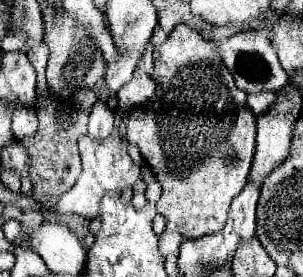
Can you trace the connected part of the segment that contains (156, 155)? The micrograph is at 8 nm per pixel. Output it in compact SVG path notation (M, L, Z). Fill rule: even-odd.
M184 22L176 24L166 42L156 50L154 80L158 82L156 100L146 106L142 114L126 120L126 138L140 148L142 158L162 186L158 212L166 218L166 230L160 236L160 250L168 256L178 248L182 234L188 238L200 238L224 228L230 202L248 180L256 146L256 116L246 104L246 92L236 88L234 78L224 66L214 42L204 40Z

